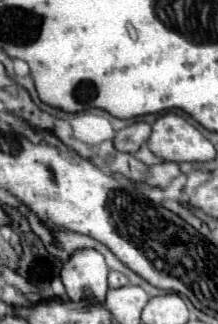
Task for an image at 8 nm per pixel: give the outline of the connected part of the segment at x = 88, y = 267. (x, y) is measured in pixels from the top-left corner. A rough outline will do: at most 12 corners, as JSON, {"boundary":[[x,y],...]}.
{"boundary":[[78,250],[60,278],[72,302],[104,302],[108,266],[96,250]]}

